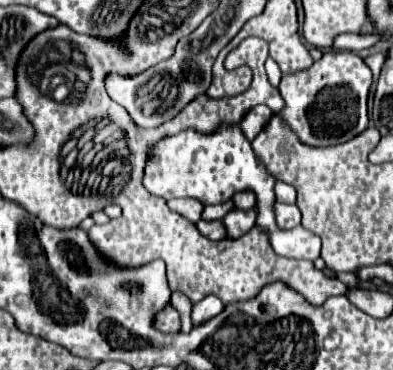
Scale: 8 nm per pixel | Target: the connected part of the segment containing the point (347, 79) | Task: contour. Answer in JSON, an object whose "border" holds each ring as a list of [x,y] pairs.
{"border":[[[327,50],[313,66],[293,74],[283,74],[279,92],[285,100],[285,108],[277,114],[295,132],[305,146],[337,146],[357,134],[367,124],[367,98],[373,84],[372,72],[365,60],[349,50]]]}

